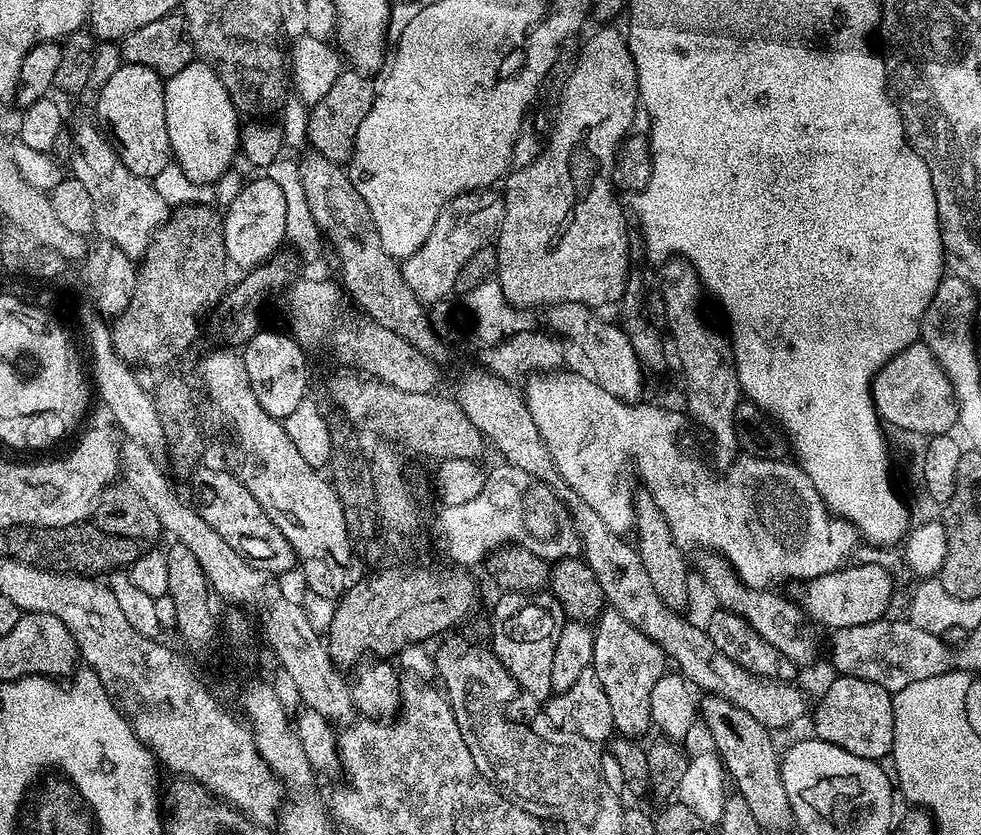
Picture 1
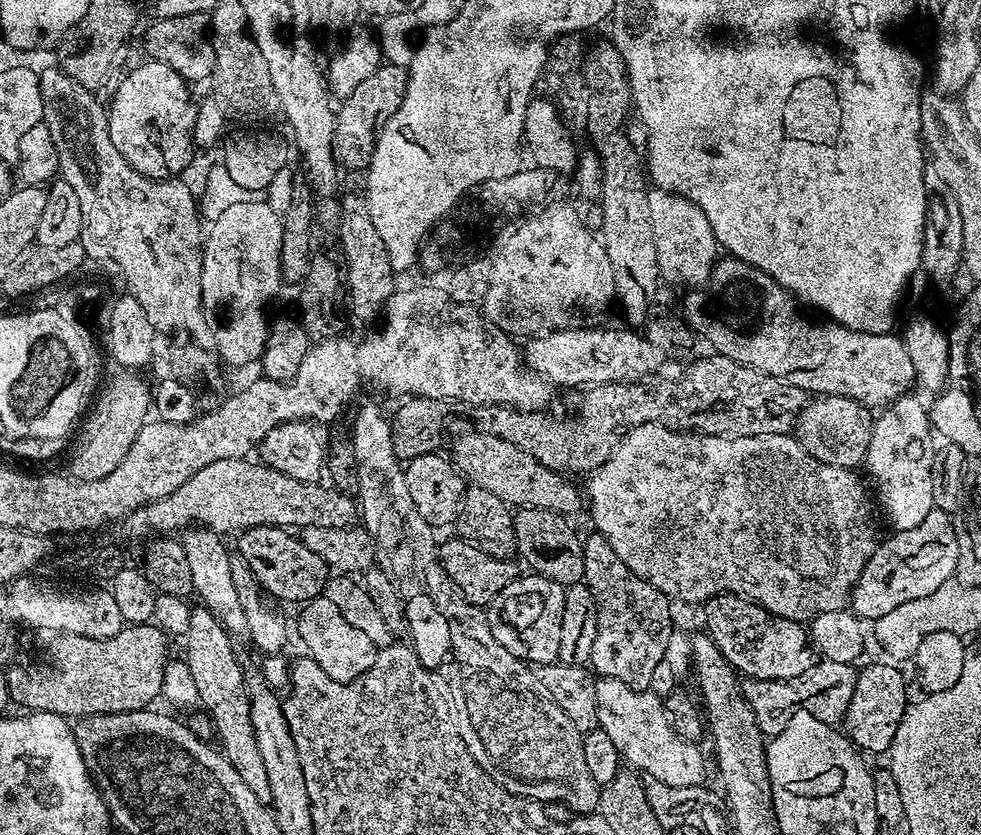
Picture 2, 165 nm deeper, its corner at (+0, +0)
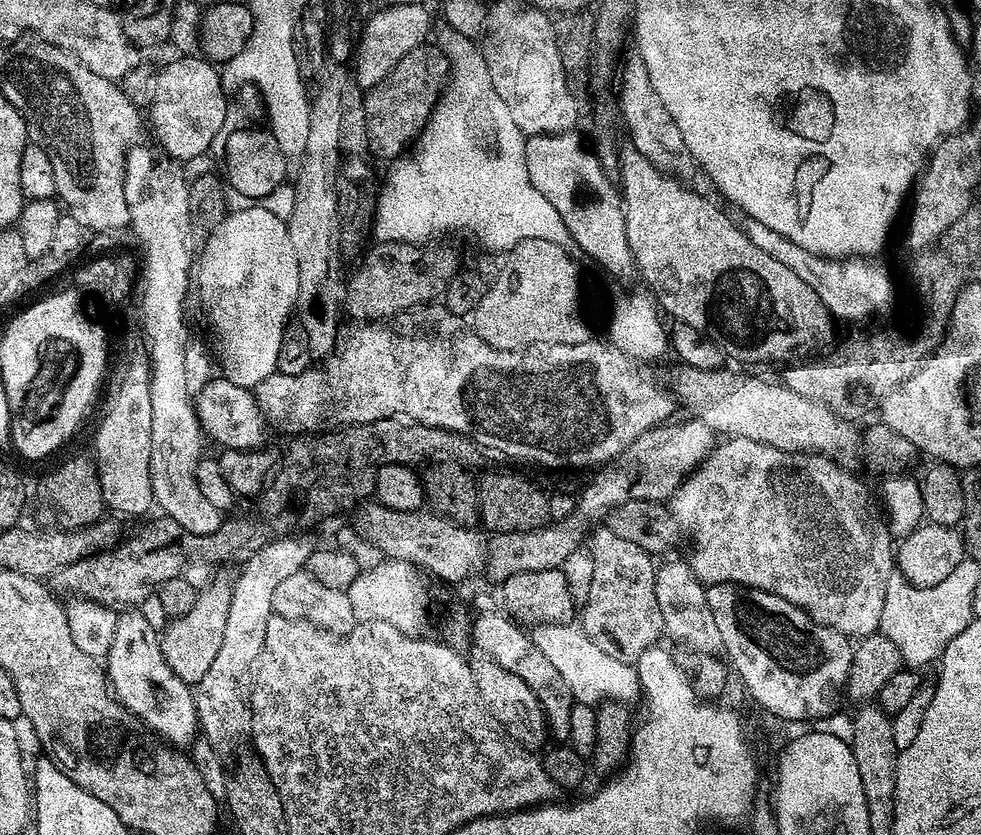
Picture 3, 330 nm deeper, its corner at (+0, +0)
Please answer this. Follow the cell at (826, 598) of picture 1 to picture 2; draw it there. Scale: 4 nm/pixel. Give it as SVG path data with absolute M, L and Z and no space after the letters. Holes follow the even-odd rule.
M932 509L928 516L914 528L890 534L890 538L884 539L877 545L874 554L867 560L866 566L860 575L855 587L852 588L850 597L851 611L861 619L875 622L884 614L888 614L901 604L924 598L935 592L936 589L955 575L958 560L958 540L953 517L940 509Z

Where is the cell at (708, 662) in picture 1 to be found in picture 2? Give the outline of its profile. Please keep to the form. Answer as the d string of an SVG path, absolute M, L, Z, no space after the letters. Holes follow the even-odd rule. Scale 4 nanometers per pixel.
M820 658L804 675L793 680L753 680L748 678L743 681L742 687L750 710L754 710L758 726L763 730L765 737L771 738L782 734L782 730L786 730L786 722L790 722L790 718L794 718L794 714L799 712L814 714L814 718L818 718L818 722L826 722L833 726L839 725L850 706L850 700L854 698L857 673L857 669L846 662L834 662Z

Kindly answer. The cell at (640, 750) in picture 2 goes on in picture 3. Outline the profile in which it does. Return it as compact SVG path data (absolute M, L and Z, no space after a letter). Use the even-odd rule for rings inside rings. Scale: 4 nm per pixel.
M571 623L538 624L531 629L530 637L550 666L562 674L562 682L566 682L573 701L593 706L605 702L628 706L631 700L639 701L642 696L639 671L629 661L602 650L602 646L598 646L596 639L588 636L583 627L572 627Z

